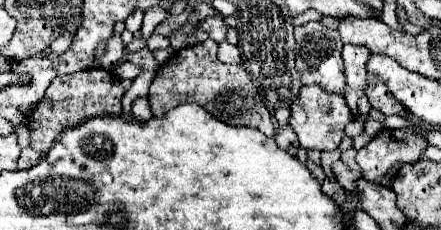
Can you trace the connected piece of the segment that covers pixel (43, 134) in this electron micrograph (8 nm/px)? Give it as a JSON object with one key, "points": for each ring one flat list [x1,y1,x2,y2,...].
{"points":[[100,67,56,77,50,83,50,87,46,89,44,99,28,115,30,147,40,153,46,153,56,143,58,135,64,129,82,125,84,121,88,121,92,117,120,115,122,113,122,105,120,105,122,95,124,95,124,87,120,85,120,79,112,71,106,71]]}

